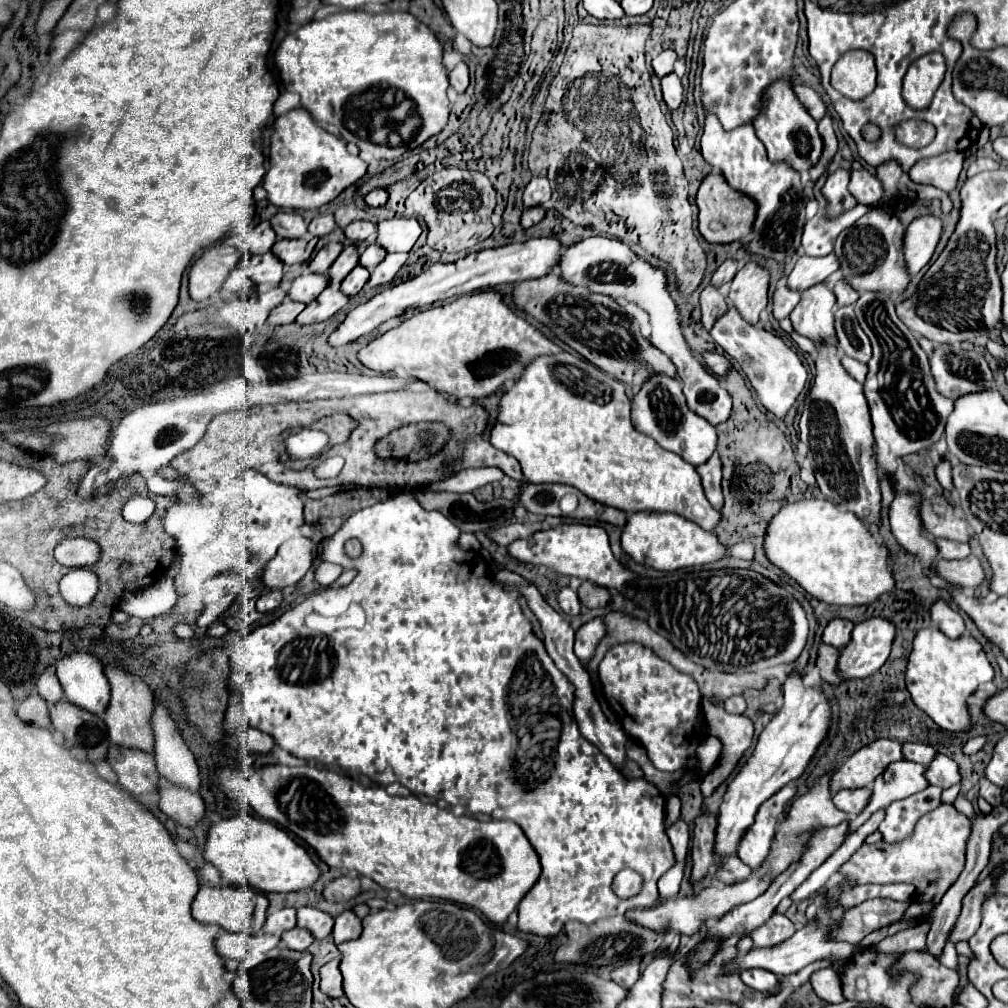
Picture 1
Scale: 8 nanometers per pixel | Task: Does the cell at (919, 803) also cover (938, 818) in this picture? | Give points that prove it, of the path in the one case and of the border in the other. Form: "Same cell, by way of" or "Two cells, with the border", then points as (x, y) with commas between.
Two cells, with the border (882, 840), (891, 845), (902, 843), (913, 835), (919, 819), (922, 819), (923, 815), (942, 805), (942, 802)

